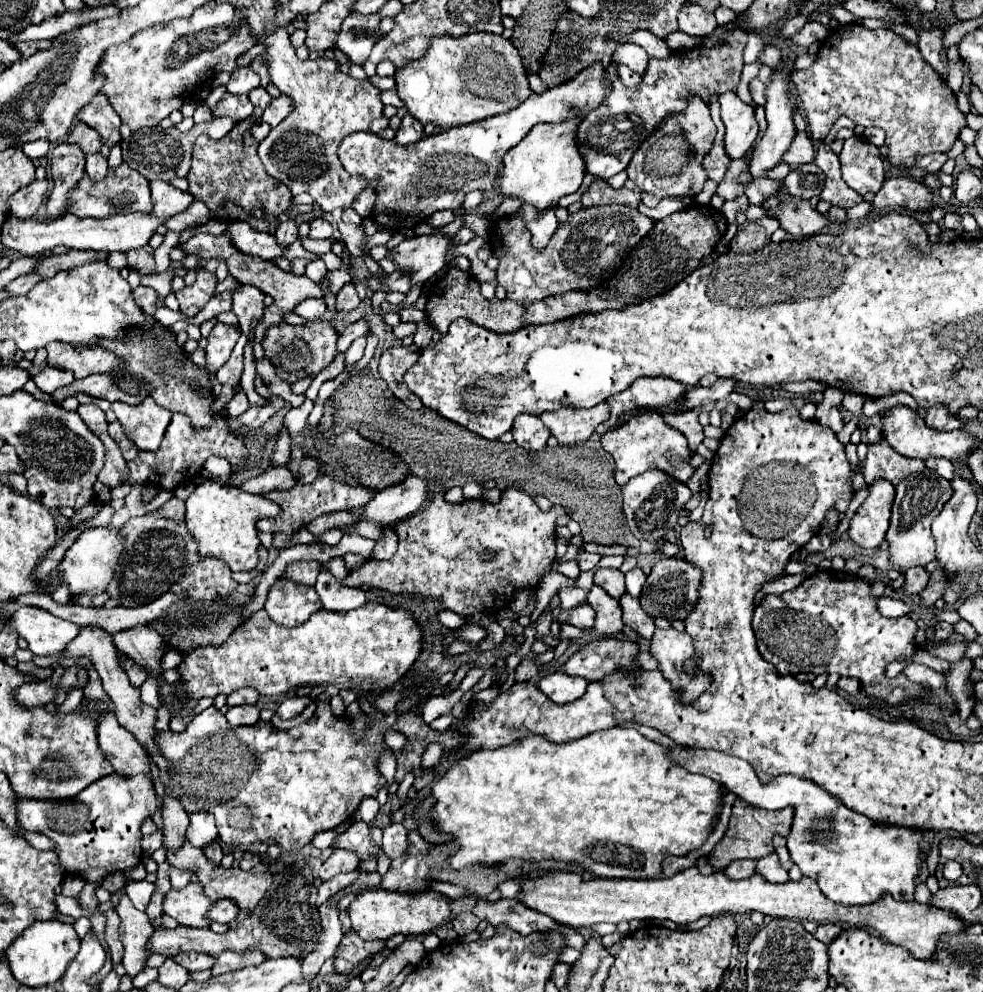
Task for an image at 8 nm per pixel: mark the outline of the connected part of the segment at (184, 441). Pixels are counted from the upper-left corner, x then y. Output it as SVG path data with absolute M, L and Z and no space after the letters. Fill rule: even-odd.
M173 414L169 430L165 432L165 438L163 438L161 446L157 450L153 450L153 452L139 452L137 460L129 462L129 482L113 488L111 490L111 498L125 498L129 494L133 482L173 488L181 480L197 476L209 456L221 456L231 466L237 466L237 464L245 464L247 462L245 460L247 448L243 446L241 438L231 434L229 426L221 418L217 418L217 422L213 422L213 426L205 426L205 430L195 430L185 414Z

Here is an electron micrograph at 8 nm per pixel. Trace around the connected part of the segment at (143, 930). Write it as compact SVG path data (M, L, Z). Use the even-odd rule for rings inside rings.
M125 894L121 896L115 910L121 918L119 938L125 948L123 966L129 976L135 976L137 972L141 972L145 968L145 960L151 954L145 948L145 944L147 944L149 936L153 934L153 926L149 922L149 916L145 912L139 912Z

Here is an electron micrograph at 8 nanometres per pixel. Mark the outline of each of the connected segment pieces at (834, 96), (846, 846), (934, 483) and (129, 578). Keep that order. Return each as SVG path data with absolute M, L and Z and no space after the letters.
M853 24L851 28L847 28L847 26L837 26L835 30L831 30L831 34L827 36L827 40L823 42L823 46L821 46L821 50L819 50L819 54L817 54L813 66L807 68L807 70L795 70L793 76L791 76L791 80L793 80L793 84L795 84L795 88L797 88L797 96L799 96L801 104L803 104L803 112L805 112L805 118L807 118L807 132L811 134L813 140L825 140L825 136L829 134L831 126L835 124L835 120L837 120L839 116L847 116L847 118L851 118L855 124L865 126L865 128L867 128L867 126L883 128L885 134L887 134L885 144L887 144L887 148L889 148L887 160L891 162L893 168L899 168L899 170L901 170L901 168L913 168L917 156L931 154L931 152L949 152L949 148L953 146L953 142L955 142L955 138L959 136L961 128L967 126L967 120L965 120L965 116L959 112L957 102L955 102L955 94L951 92L951 88L947 86L947 82L921 58L921 54L919 54L919 50L917 50L915 44L907 42L903 36L895 34L893 30L885 30L885 28L879 28L879 30L865 30L865 28L859 26L859 24Z
M673 748L671 754L671 758L687 770L721 782L729 792L737 794L747 804L765 810L793 806L793 826L787 836L791 860L801 868L803 876L813 878L819 884L821 892L829 900L839 904L871 904L885 892L897 900L913 900L915 878L921 874L921 864L931 850L931 842L923 838L923 832L873 822L863 814L849 810L839 798L825 792L823 786L817 786L801 776L781 774L763 784L749 762L733 758L725 752Z
M937 472L911 474L895 488L895 500L889 520L889 530L885 540L889 542L889 562L895 570L905 572L913 566L925 566L935 560L935 542L931 538L931 522L943 510L945 502L951 498L951 482L941 478Z
M171 498L157 512L131 518L123 528L125 550L119 556L115 578L107 586L111 598L121 598L125 608L137 608L157 600L161 594L169 592L169 586L177 582L183 574L183 568L201 562L203 558L197 552L197 542L185 528L185 502Z

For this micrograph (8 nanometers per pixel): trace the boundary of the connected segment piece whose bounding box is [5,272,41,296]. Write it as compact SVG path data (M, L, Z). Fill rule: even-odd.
M31 272L31 274L25 274L25 276L19 276L17 280L13 280L11 284L7 284L7 292L11 292L13 296L19 296L19 294L27 294L37 282L41 282L41 276Z

